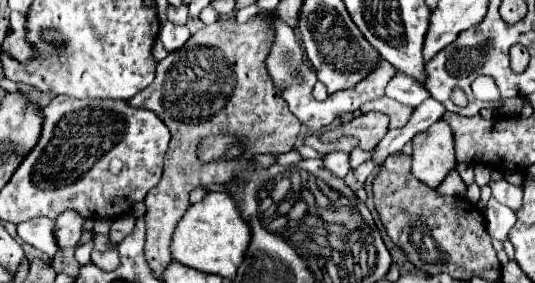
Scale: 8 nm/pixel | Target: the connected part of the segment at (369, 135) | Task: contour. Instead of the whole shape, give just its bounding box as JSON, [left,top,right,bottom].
[321,112,389,150]

